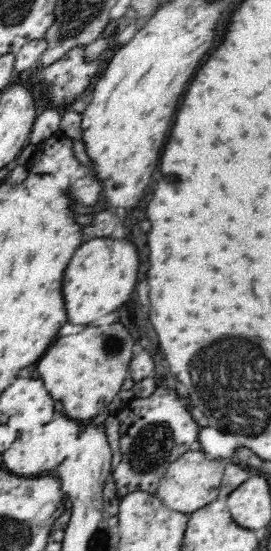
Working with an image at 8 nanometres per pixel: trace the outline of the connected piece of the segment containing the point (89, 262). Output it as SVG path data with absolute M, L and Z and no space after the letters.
M94 238L82 244L64 274L64 300L68 308L68 320L72 324L90 324L118 310L138 284L138 268L138 248L128 240Z

